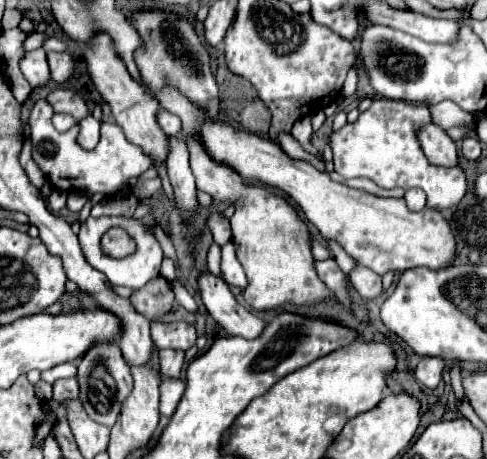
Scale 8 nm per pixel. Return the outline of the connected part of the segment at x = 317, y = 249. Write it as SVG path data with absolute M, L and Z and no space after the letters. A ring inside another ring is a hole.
M311 235L311 249L315 260L327 260L327 258L331 258L331 252L329 252L325 245L321 244L313 235Z

